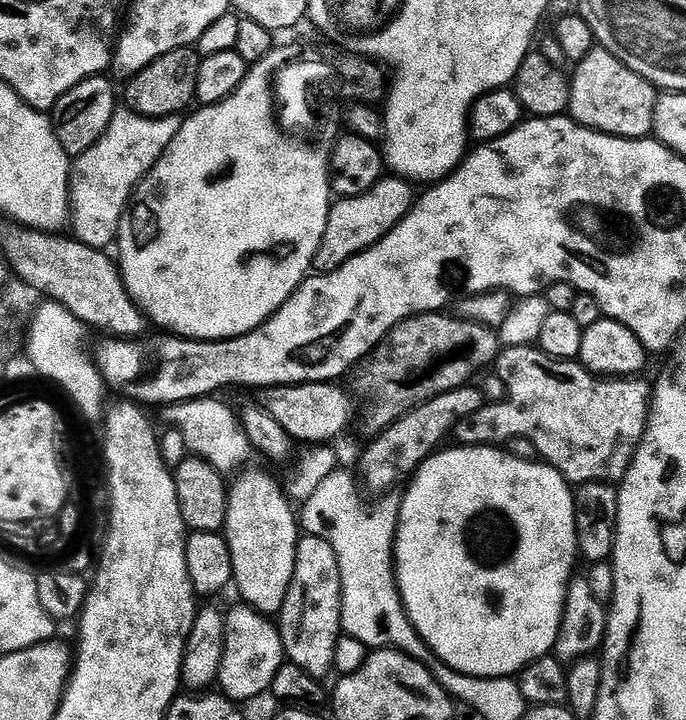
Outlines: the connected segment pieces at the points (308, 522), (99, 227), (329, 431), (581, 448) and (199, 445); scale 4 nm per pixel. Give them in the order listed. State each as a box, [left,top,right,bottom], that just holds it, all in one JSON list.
[[302,470,441,673],[70,106,182,250],[261,382,350,446],[506,346,649,485],[167,398,250,474]]

